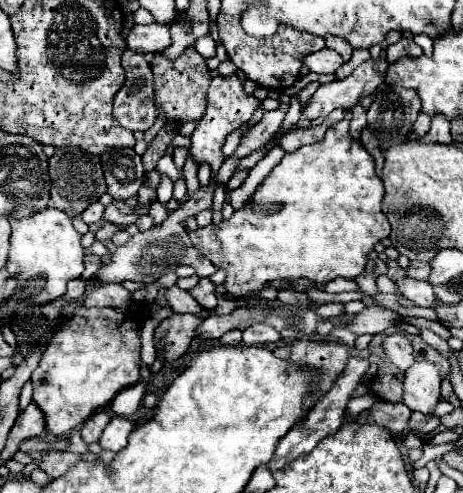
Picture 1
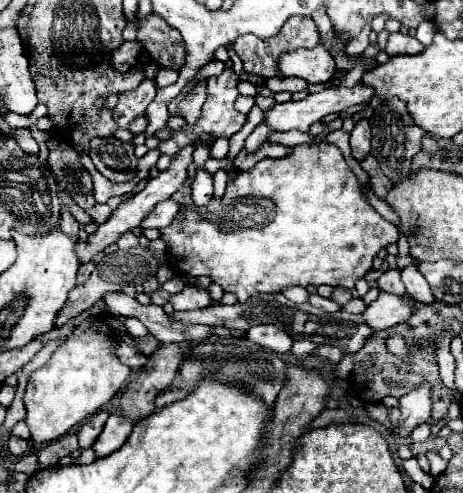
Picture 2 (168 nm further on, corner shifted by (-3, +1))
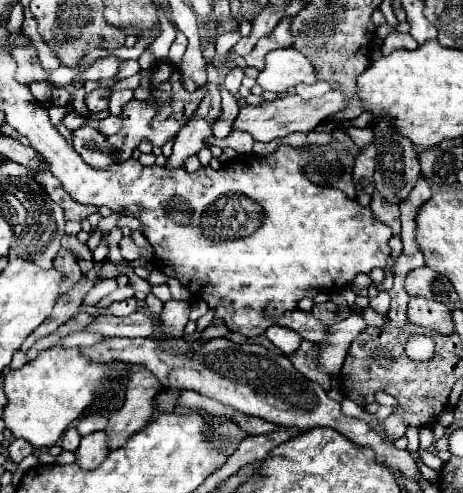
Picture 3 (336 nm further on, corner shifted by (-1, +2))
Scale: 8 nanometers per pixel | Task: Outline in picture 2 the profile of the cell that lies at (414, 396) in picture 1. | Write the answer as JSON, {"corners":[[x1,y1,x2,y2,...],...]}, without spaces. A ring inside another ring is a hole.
{"corners":[[421,385,407,393,405,397,399,399,399,409,401,409,401,419,397,427,399,437,411,435,411,431,425,423,431,417,431,389,429,385]]}

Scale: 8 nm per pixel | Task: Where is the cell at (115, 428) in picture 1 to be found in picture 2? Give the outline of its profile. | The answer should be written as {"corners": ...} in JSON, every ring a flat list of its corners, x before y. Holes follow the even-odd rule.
{"corners":[[109,415,101,435,97,437,97,441,93,443,93,451,97,457,107,457,113,451,117,451,129,437,133,429,133,423,129,419,123,419,121,415]]}

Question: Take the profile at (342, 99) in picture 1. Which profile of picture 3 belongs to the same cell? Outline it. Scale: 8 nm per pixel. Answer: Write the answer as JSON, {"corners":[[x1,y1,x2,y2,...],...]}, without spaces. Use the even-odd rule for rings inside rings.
{"corners":[[331,90,323,94,321,98,303,100,301,96,283,96,271,102,263,102,261,106,241,106,239,116,235,118,235,128,249,132,257,142,271,142,273,138,283,138,291,132,311,132,317,124,321,124,325,118,337,114,339,110,347,108,347,100,339,90]]}

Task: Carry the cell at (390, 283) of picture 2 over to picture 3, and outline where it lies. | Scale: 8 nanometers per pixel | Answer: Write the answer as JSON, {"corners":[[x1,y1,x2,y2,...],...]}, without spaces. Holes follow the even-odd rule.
{"corners":[[379,290,379,294,369,300,369,306,375,308,379,314,387,314,389,312,389,302,391,302,389,292,387,290]]}

